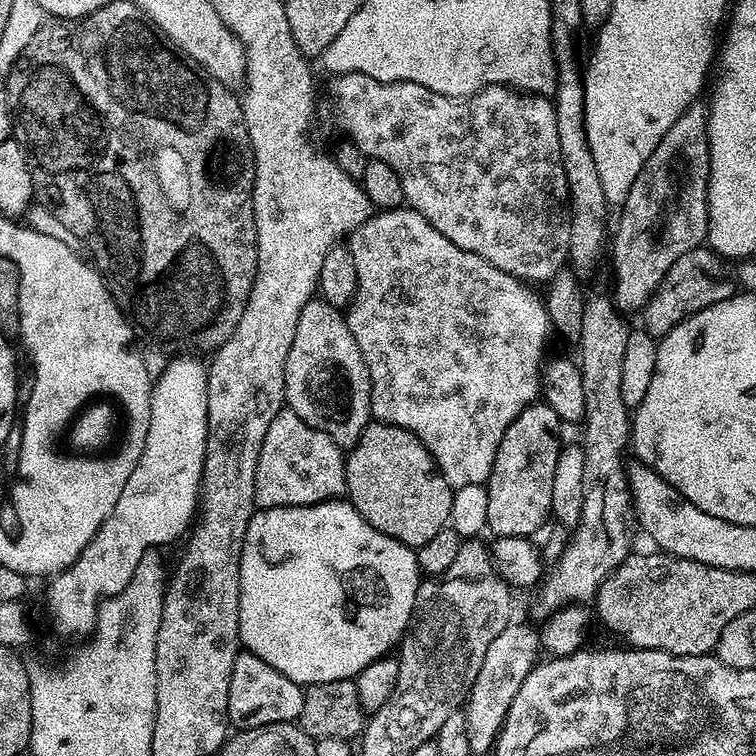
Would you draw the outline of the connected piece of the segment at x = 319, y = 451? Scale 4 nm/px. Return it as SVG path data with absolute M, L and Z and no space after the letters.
M281 410L270 422L266 438L262 438L262 450L258 454L258 470L254 478L256 502L261 509L294 508L301 504L315 504L321 498L331 497L345 487L344 462L345 453L322 430L307 424L298 414L290 410Z

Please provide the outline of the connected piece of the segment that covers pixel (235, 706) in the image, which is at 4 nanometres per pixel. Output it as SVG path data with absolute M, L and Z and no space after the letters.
M241 651L230 674L228 714L233 721L240 720L239 727L261 728L267 724L290 724L299 721L304 713L304 688L286 678L274 666L270 666L253 652Z

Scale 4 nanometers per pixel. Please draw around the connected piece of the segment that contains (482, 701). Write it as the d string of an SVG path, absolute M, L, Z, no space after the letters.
M519 622L504 627L501 634L498 634L490 644L464 707L467 741L470 742L474 754L480 754L480 751L487 747L489 749L495 743L508 716L509 708L522 688L522 683L535 668L537 654L537 632Z

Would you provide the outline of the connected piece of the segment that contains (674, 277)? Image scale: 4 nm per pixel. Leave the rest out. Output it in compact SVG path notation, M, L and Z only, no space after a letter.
M708 246L691 248L670 270L666 270L666 278L658 286L658 290L648 300L648 305L642 310L643 327L657 338L663 338L674 326L678 326L686 318L706 311L710 306L722 302L726 298L737 295L738 284L733 273L726 265L716 268L716 276L706 261L714 256L713 249Z

